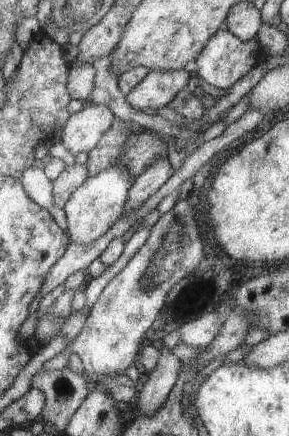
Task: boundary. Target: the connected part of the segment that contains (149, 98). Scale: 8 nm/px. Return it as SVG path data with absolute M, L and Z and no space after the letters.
M185 68L175 71L149 71L149 74L137 86L126 94L127 102L136 111L169 106L169 102L181 90L193 86L194 78L194 75L189 74Z

